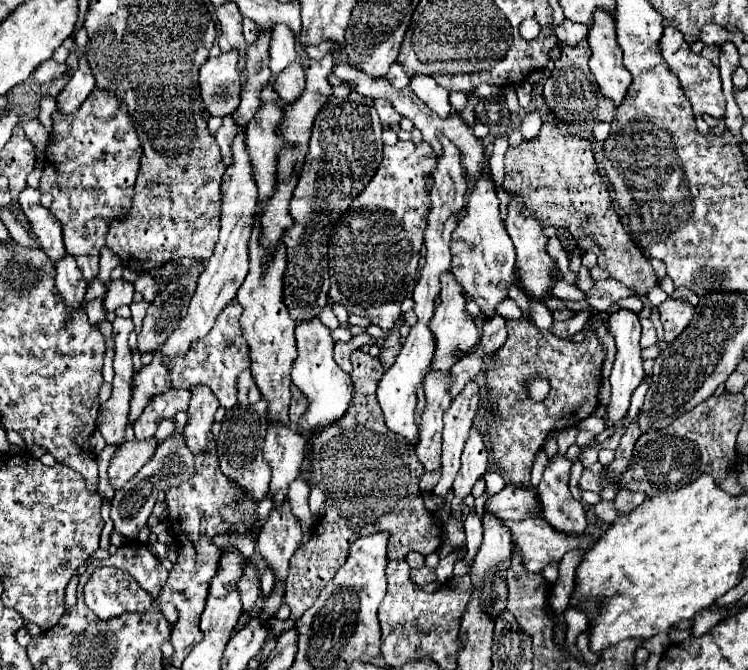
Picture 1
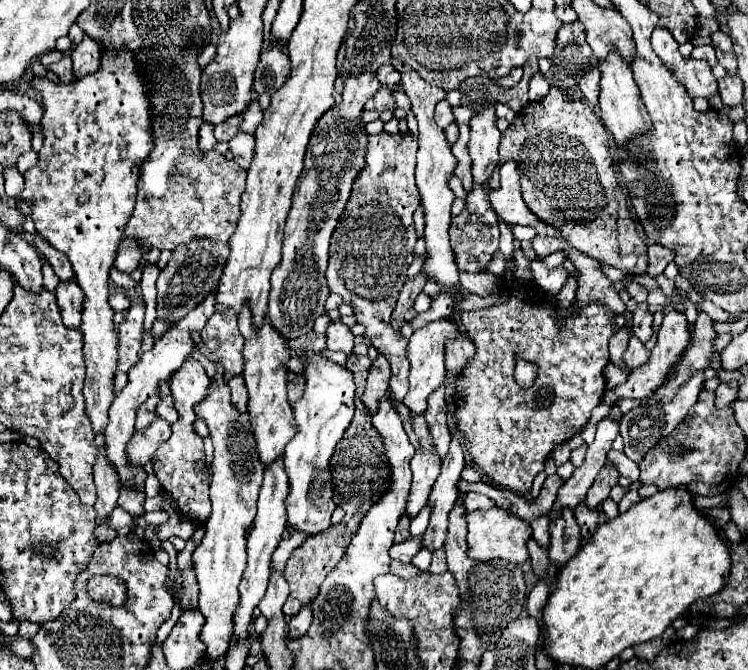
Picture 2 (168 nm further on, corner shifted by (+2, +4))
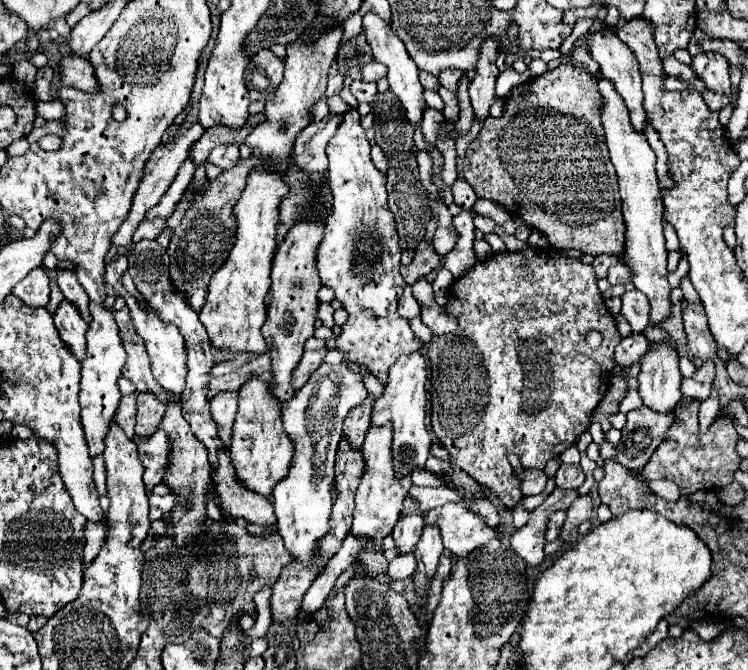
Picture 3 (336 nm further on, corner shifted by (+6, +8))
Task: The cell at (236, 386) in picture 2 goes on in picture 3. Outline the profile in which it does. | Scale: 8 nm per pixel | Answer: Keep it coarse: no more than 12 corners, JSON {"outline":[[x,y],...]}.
{"outline":[[234,390],[218,392],[210,400],[218,436],[230,446],[238,408]]}

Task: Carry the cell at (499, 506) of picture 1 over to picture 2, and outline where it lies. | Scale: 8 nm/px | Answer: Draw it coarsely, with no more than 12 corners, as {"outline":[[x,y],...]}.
{"outline":[[472,492],[462,496],[462,506],[468,512],[478,508],[492,508],[494,502]]}

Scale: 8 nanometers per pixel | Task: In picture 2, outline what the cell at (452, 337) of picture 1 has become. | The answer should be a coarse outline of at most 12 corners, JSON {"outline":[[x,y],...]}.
{"outline":[[448,320],[414,330],[404,404],[424,414],[446,376],[444,342],[458,336]]}

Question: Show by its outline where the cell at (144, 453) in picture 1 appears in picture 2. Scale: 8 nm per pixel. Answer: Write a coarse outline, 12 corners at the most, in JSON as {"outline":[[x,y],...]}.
{"outline":[[156,418],[134,432],[128,460],[148,464],[158,446],[170,438],[170,424]]}

